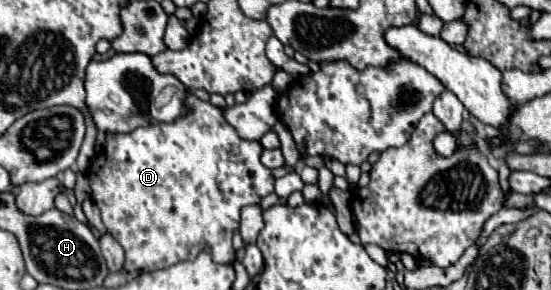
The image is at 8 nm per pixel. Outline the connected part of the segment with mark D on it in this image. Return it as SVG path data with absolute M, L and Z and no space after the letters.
M189 95L187 105L191 107L191 113L181 117L181 119L177 119L177 121L173 121L173 123L159 123L159 125L153 125L153 127L139 127L137 131L133 131L129 135L109 135L109 139L105 143L105 151L101 155L97 155L93 159L93 163L89 165L89 169L87 169L87 177L89 177L89 183L91 183L91 197L93 197L95 205L101 211L101 219L103 219L107 231L115 237L115 241L125 251L125 271L159 271L159 269L171 267L171 265L175 265L179 261L195 259L203 249L211 251L211 259L215 263L233 263L235 249L233 249L231 239L233 239L233 233L239 229L241 207L245 207L245 205L259 205L265 195L273 193L275 179L271 175L271 169L267 169L261 163L263 145L259 141L241 139L233 131L233 127L229 127L229 123L225 123L219 107L215 107L211 103L205 103L205 101L201 101L201 99L193 97L193 95Z

